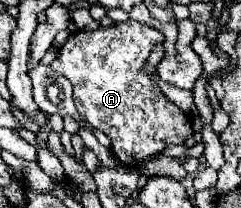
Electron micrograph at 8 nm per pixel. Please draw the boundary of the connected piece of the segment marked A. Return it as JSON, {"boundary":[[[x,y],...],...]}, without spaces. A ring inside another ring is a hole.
{"boundary":[[[128,20],[112,28],[100,26],[92,32],[72,32],[52,62],[52,68],[72,82],[80,118],[110,138],[110,150],[128,168],[160,154],[172,144],[184,144],[194,134],[190,118],[162,94],[150,76],[144,76],[144,62],[152,46],[162,42],[162,32]]]}

